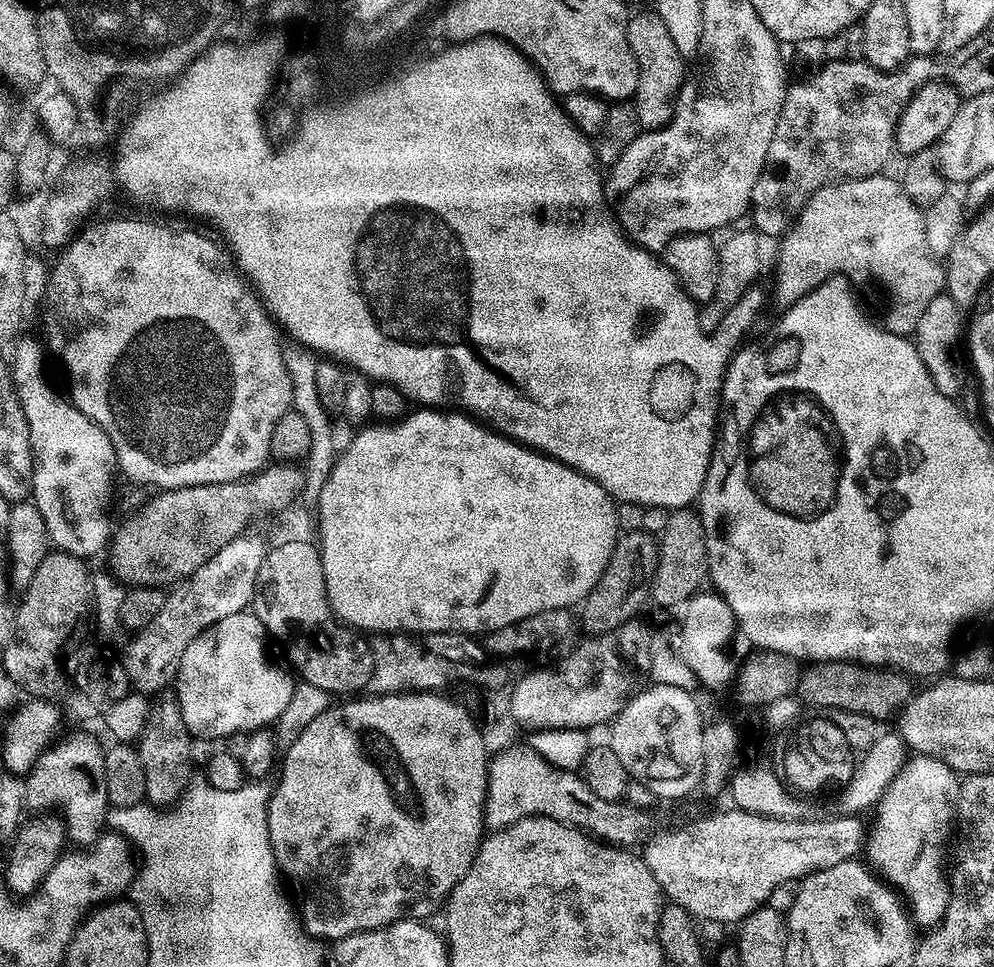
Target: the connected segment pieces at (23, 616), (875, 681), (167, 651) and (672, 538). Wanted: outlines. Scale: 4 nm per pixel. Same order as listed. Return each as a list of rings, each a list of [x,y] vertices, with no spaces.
[[[59,550],[49,551],[42,558],[41,565],[34,572],[33,581],[22,593],[20,605],[14,608],[14,639],[6,649],[8,657],[2,660],[2,667],[8,671],[8,676],[17,689],[20,688],[32,698],[56,698],[60,687],[64,684],[64,672],[60,669],[60,655],[72,636],[72,631],[84,620],[84,615],[89,615],[92,599],[92,575],[87,564],[81,557],[71,556],[69,552]]]
[[[851,660],[812,662],[803,669],[798,696],[813,709],[852,711],[877,722],[899,717],[914,695],[913,681],[905,673],[883,666],[857,664]]]
[[[240,537],[226,542],[214,558],[179,581],[166,595],[162,610],[139,634],[133,635],[128,644],[128,658],[123,661],[131,687],[137,693],[151,694],[159,688],[169,687],[170,674],[180,669],[186,636],[198,635],[214,622],[230,618],[230,614],[245,611],[253,603],[259,582],[259,570],[269,553],[261,547],[260,540],[241,540]]]
[[[691,507],[677,508],[670,515],[666,528],[658,535],[659,556],[655,576],[650,583],[650,600],[660,608],[676,608],[688,603],[688,599],[697,595],[705,587],[708,575],[708,547],[706,534],[700,521],[699,511]]]

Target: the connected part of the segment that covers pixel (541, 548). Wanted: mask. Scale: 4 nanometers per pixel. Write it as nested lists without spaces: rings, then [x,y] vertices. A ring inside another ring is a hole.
[[[420,406],[417,409],[417,412],[409,411],[403,418],[375,422],[369,428],[362,429],[349,442],[348,449],[344,448],[336,457],[336,464],[322,486],[318,505],[318,549],[321,568],[325,572],[325,594],[331,615],[336,620],[345,620],[343,623],[347,627],[364,634],[487,634],[497,632],[502,626],[510,626],[522,618],[542,614],[542,610],[571,609],[572,604],[583,602],[602,577],[614,550],[618,537],[617,501],[609,496],[601,484],[583,476],[576,468],[485,426],[479,419],[463,411],[437,410],[432,406]]]

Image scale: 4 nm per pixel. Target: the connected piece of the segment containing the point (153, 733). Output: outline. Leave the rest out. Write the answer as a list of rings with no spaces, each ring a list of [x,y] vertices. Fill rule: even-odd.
[[[173,697],[162,699],[151,707],[148,722],[139,739],[138,751],[144,778],[146,778],[145,799],[156,808],[175,805],[187,791],[190,780],[190,756],[192,754],[192,735],[181,716],[179,704]]]

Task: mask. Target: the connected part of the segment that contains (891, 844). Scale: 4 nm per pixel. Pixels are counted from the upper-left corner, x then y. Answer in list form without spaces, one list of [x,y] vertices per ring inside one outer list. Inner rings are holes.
[[[913,755],[908,763],[897,771],[894,782],[880,799],[876,812],[878,814],[876,829],[873,832],[871,829],[870,839],[866,844],[866,856],[869,856],[867,859],[871,867],[907,898],[917,925],[935,926],[940,923],[946,912],[950,880],[946,875],[946,864],[944,868],[944,843],[947,842],[948,835],[951,832],[953,835],[954,832],[960,785],[957,773],[953,772],[950,766],[934,759],[933,756]]]

